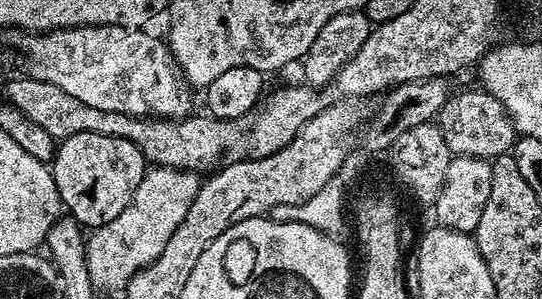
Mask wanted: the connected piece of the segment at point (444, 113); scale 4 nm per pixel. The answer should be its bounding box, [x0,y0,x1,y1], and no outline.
[435,88,515,158]

